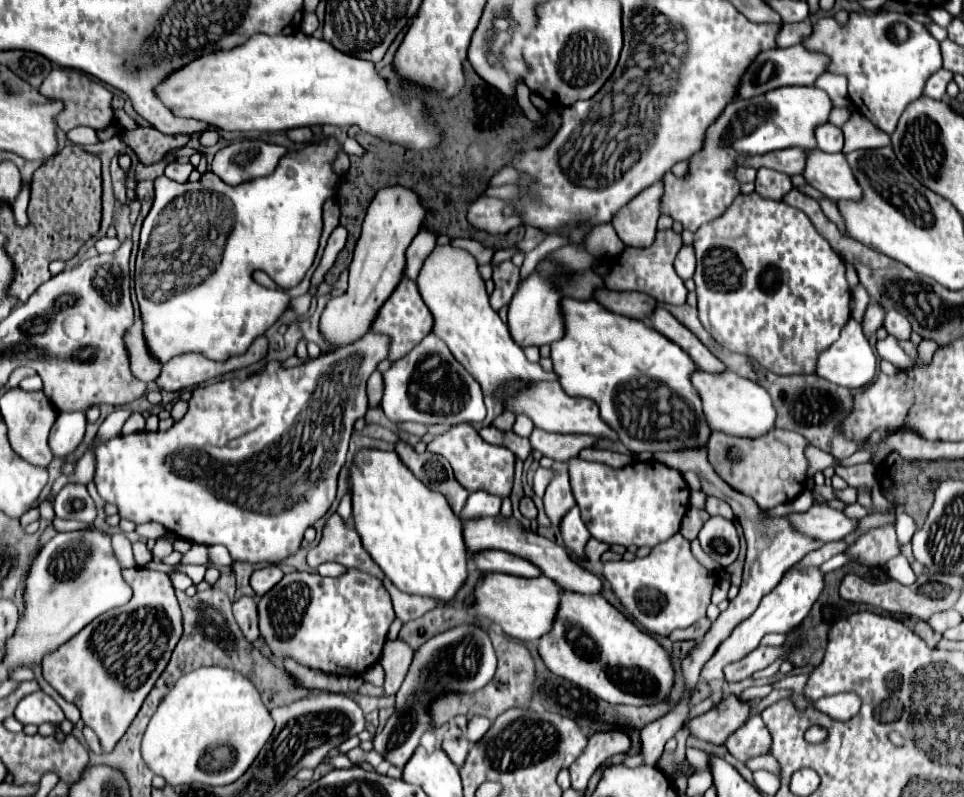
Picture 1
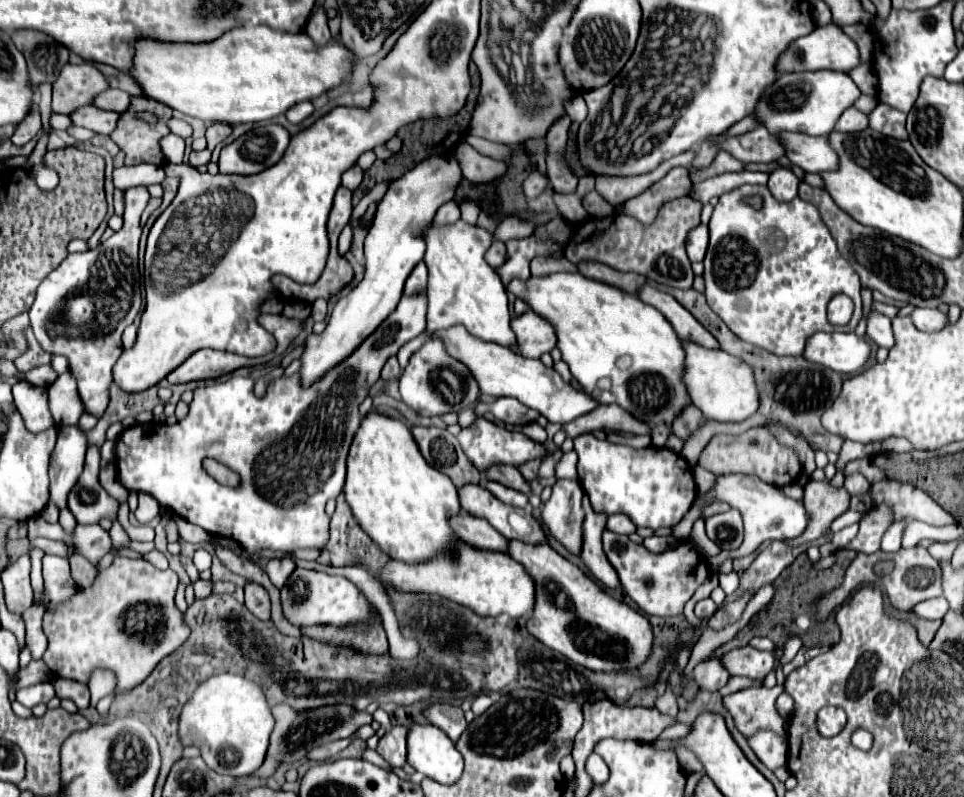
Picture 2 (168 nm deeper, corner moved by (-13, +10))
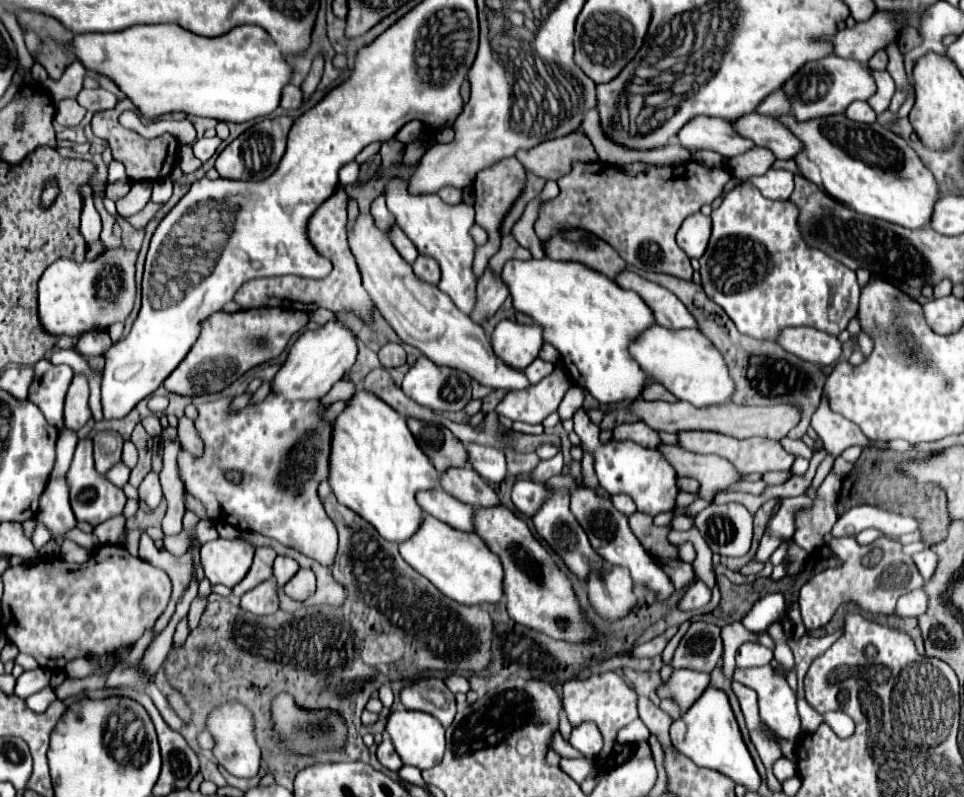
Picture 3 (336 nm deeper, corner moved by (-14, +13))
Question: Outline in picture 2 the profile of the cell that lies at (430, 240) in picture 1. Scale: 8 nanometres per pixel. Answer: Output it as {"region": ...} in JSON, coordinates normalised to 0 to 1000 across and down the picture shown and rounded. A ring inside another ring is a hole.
{"region":[[[466,252],[466,255],[462,255],[462,257],[457,257],[457,260],[453,262],[453,267],[451,267],[451,280],[455,280],[455,282],[472,280],[476,272],[478,272],[476,257],[474,257],[472,252]]]}

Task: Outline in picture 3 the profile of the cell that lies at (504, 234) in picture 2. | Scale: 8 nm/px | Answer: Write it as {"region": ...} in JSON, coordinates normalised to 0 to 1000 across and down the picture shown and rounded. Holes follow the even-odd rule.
{"region":[[[720,201],[705,208],[676,208],[670,218],[649,221],[643,211],[633,211],[624,203],[593,203],[591,218],[579,226],[581,243],[575,251],[566,251],[560,256],[558,274],[554,289],[562,304],[573,299],[575,294],[583,294],[587,289],[604,286],[608,291],[620,294],[622,301],[631,304],[643,324],[647,324],[654,334],[668,341],[687,341],[701,346],[705,351],[718,351],[716,324],[707,311],[703,311],[699,296],[707,279],[726,266],[730,256],[739,256],[743,246],[749,241],[751,231],[757,226],[757,216],[751,211],[732,211]]]}

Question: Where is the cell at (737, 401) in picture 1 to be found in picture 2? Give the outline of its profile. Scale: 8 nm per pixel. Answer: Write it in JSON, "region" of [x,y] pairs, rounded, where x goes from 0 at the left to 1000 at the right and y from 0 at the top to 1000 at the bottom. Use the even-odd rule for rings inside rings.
{"region":[[[717,428],[706,430],[711,438],[711,486],[723,513],[731,526],[742,528],[771,528],[781,521],[787,511],[787,496],[783,486],[781,463],[767,448],[760,448],[748,438],[731,438]]]}

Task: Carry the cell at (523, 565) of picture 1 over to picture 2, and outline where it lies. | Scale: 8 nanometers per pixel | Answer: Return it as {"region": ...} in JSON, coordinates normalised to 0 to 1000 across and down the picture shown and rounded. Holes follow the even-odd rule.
{"region":[[[482,641],[470,646],[466,651],[466,659],[470,659],[470,669],[478,674],[482,681],[497,686],[497,689],[507,689],[507,691],[524,691],[526,689],[526,676],[520,674],[503,651],[491,649]]]}

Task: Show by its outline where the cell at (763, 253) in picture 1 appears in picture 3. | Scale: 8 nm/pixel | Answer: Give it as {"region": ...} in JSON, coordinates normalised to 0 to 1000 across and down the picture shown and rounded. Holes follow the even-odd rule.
{"region":[[[778,226],[759,236],[749,256],[739,263],[739,299],[726,324],[726,344],[734,374],[751,386],[770,419],[786,427],[805,429],[817,409],[844,409],[861,419],[871,419],[890,391],[892,359],[888,341],[834,304],[828,258],[824,253],[797,251]]]}

